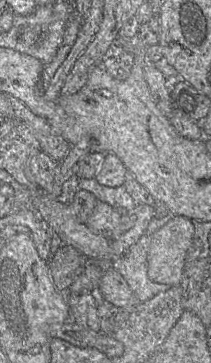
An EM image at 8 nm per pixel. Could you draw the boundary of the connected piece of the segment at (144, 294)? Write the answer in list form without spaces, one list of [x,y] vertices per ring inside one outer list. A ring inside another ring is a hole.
[[[145,233],[120,258],[113,261],[113,268],[123,276],[138,302],[147,301],[171,287],[153,282],[148,277],[147,255],[150,240],[151,237]]]

